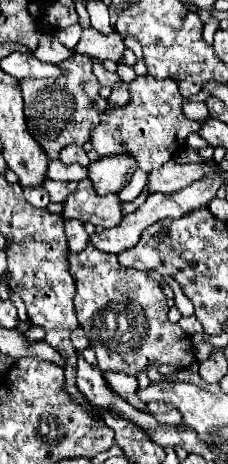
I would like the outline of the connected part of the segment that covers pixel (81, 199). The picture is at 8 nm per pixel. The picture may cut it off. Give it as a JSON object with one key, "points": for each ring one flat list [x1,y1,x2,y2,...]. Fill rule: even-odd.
{"points":[[86,178,78,182,76,192,66,198,62,218,78,218,82,222,92,222,94,226,114,228,124,218,122,204,124,202,120,200,118,192,98,196,98,192,94,192,94,184,90,184]]}

